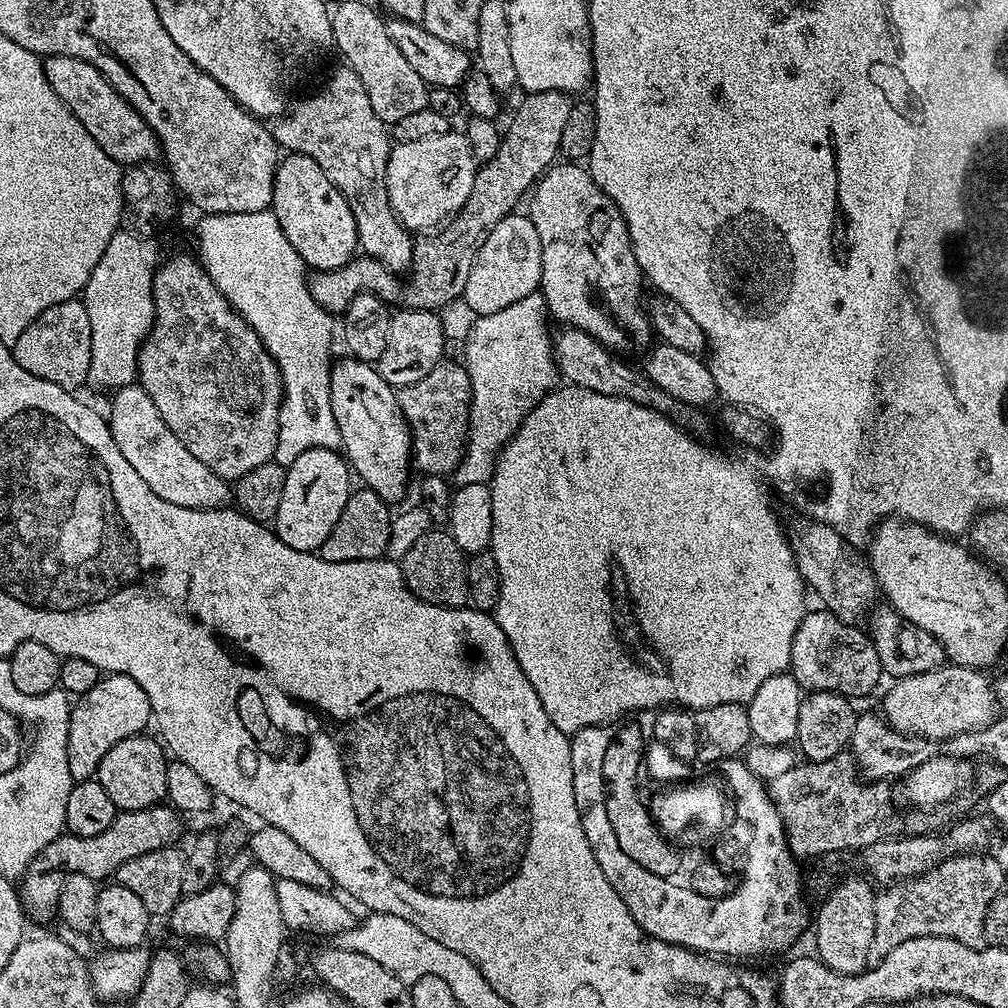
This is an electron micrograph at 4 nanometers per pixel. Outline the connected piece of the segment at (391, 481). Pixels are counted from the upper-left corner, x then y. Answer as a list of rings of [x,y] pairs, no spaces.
[[[345,355],[345,360],[337,359],[330,374],[330,410],[334,410],[334,422],[338,422],[338,434],[343,455],[351,471],[361,476],[363,487],[373,488],[383,500],[395,502],[404,496],[408,488],[408,467],[413,467],[412,438],[408,435],[408,423],[398,406],[397,389],[385,382],[382,374],[369,361],[357,360]]]

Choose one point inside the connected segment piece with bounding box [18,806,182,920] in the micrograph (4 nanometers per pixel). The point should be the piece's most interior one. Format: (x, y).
(132, 833)

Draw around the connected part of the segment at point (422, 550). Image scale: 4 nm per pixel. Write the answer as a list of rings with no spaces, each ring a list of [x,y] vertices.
[[[448,530],[424,532],[413,539],[410,550],[398,562],[406,586],[420,600],[443,608],[463,608],[469,603],[466,570],[468,561],[465,553],[458,548],[458,543]]]

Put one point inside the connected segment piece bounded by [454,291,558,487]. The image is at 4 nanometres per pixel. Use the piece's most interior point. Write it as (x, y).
(510, 358)

